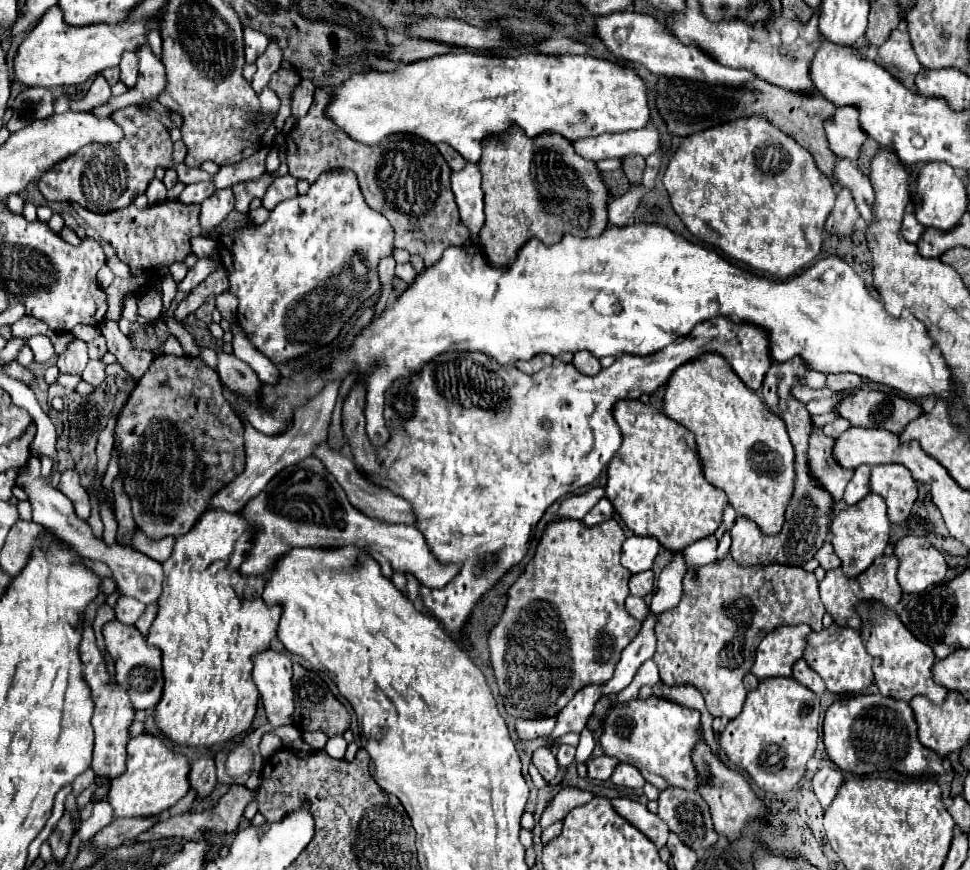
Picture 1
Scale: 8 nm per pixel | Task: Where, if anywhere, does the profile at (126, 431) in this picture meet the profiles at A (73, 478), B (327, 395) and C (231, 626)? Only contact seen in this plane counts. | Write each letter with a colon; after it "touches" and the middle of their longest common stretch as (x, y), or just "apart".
A: apart
B: touches (238, 474)
C: touches (193, 525)

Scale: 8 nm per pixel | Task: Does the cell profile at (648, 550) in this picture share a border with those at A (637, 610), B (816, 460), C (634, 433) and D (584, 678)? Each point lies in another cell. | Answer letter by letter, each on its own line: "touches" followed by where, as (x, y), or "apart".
A: apart
B: apart
C: touches (649, 536)
D: touches (620, 558)

